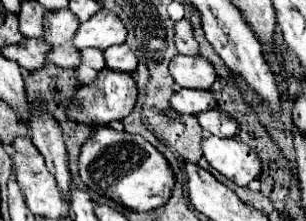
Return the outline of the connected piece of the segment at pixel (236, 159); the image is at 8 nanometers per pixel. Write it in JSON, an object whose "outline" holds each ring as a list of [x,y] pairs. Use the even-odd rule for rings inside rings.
{"outline":[[[208,134],[202,138],[200,146],[210,166],[238,186],[246,186],[250,180],[258,178],[260,160],[256,152],[244,142],[236,138],[218,138]]]}

